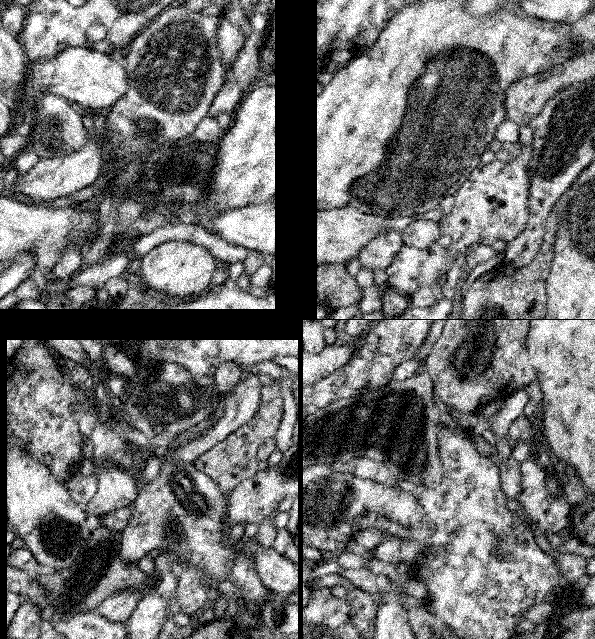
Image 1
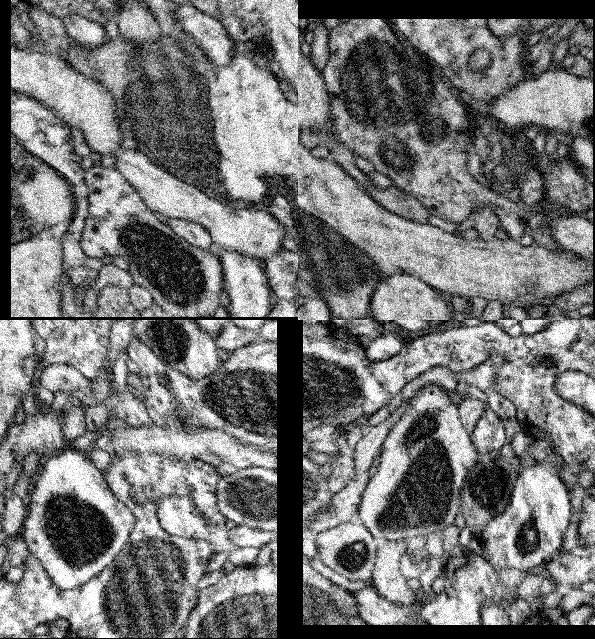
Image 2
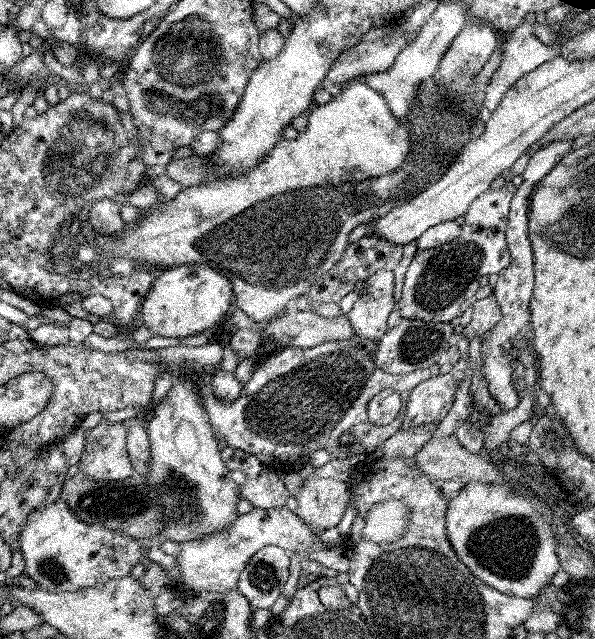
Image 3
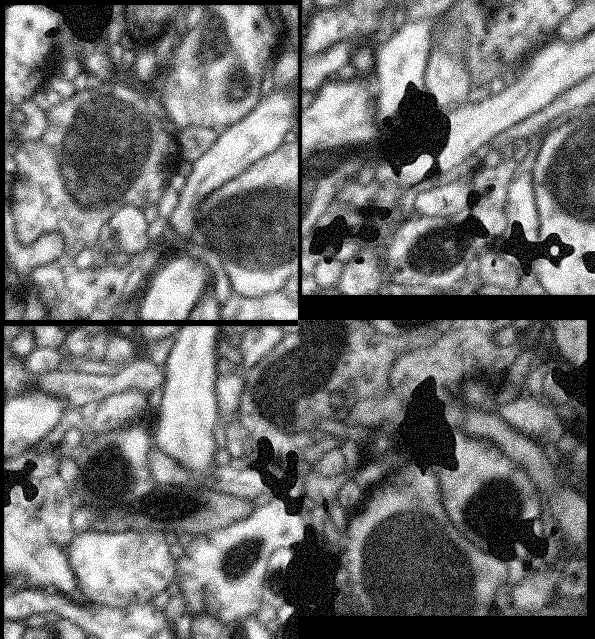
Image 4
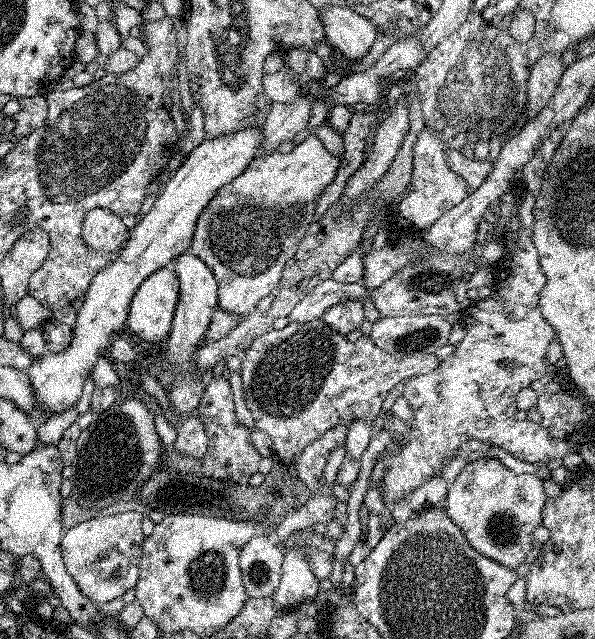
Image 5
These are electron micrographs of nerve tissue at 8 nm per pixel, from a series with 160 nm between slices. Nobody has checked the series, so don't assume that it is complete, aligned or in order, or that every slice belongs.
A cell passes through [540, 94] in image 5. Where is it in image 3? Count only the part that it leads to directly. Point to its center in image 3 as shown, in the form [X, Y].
[585, 45]

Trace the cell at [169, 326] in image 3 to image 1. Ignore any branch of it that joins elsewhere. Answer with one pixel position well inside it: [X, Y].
[182, 269]

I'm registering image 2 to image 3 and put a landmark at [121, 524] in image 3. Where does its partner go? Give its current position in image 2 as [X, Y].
[473, 503]

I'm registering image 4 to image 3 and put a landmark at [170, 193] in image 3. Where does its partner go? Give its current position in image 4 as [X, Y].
[176, 184]

